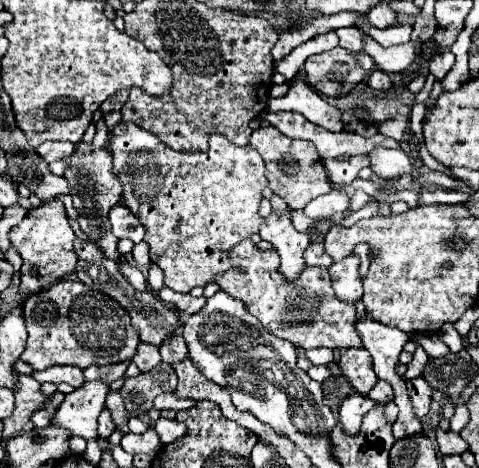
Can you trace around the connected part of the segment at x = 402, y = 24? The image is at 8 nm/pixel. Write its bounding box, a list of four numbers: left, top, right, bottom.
[358,16,414,48]

